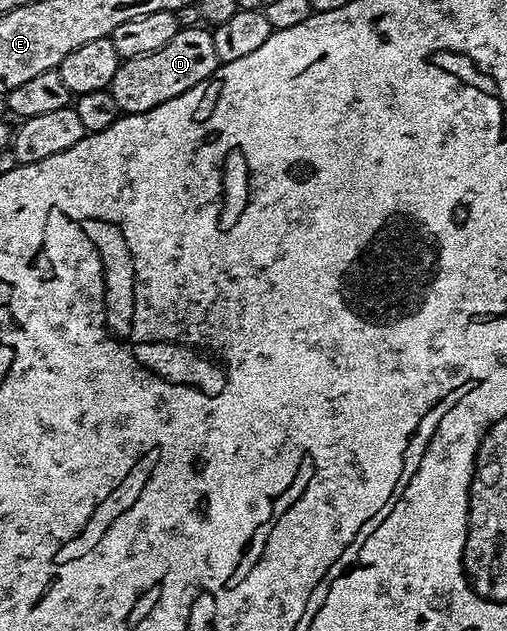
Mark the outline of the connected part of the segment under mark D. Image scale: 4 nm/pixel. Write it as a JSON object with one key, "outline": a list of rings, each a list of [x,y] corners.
{"outline":[[[203,26],[181,27],[178,34],[162,45],[162,49],[123,60],[118,73],[114,73],[110,90],[123,114],[146,113],[162,105],[162,101],[170,101],[186,93],[186,89],[194,89],[194,85],[206,82],[216,74],[217,66],[211,30]]]}

